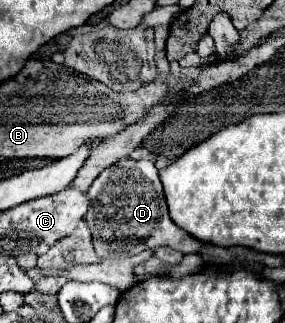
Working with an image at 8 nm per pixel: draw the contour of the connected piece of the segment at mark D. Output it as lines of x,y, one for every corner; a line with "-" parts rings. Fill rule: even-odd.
122,159
98,175
98,209
86,213
88,229
98,231
102,239
148,239
150,247
172,247
180,253
198,253
204,243
192,239
186,231
172,223
158,177
152,161

